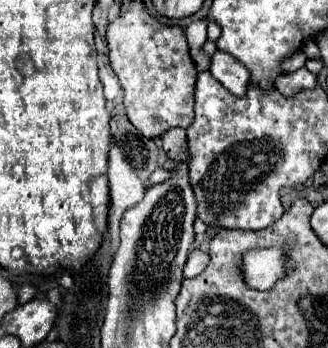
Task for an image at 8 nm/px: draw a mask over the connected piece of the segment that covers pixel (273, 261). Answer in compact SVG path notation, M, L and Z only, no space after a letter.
M279 247L253 249L243 255L243 273L251 289L271 289L273 283L285 273L285 253Z

